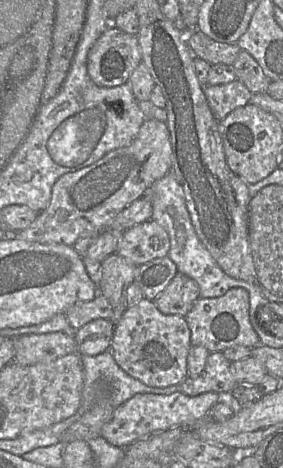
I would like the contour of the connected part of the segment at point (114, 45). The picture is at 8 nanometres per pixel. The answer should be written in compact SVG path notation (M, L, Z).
M110 25L88 54L88 74L100 87L126 83L142 62L138 37Z

